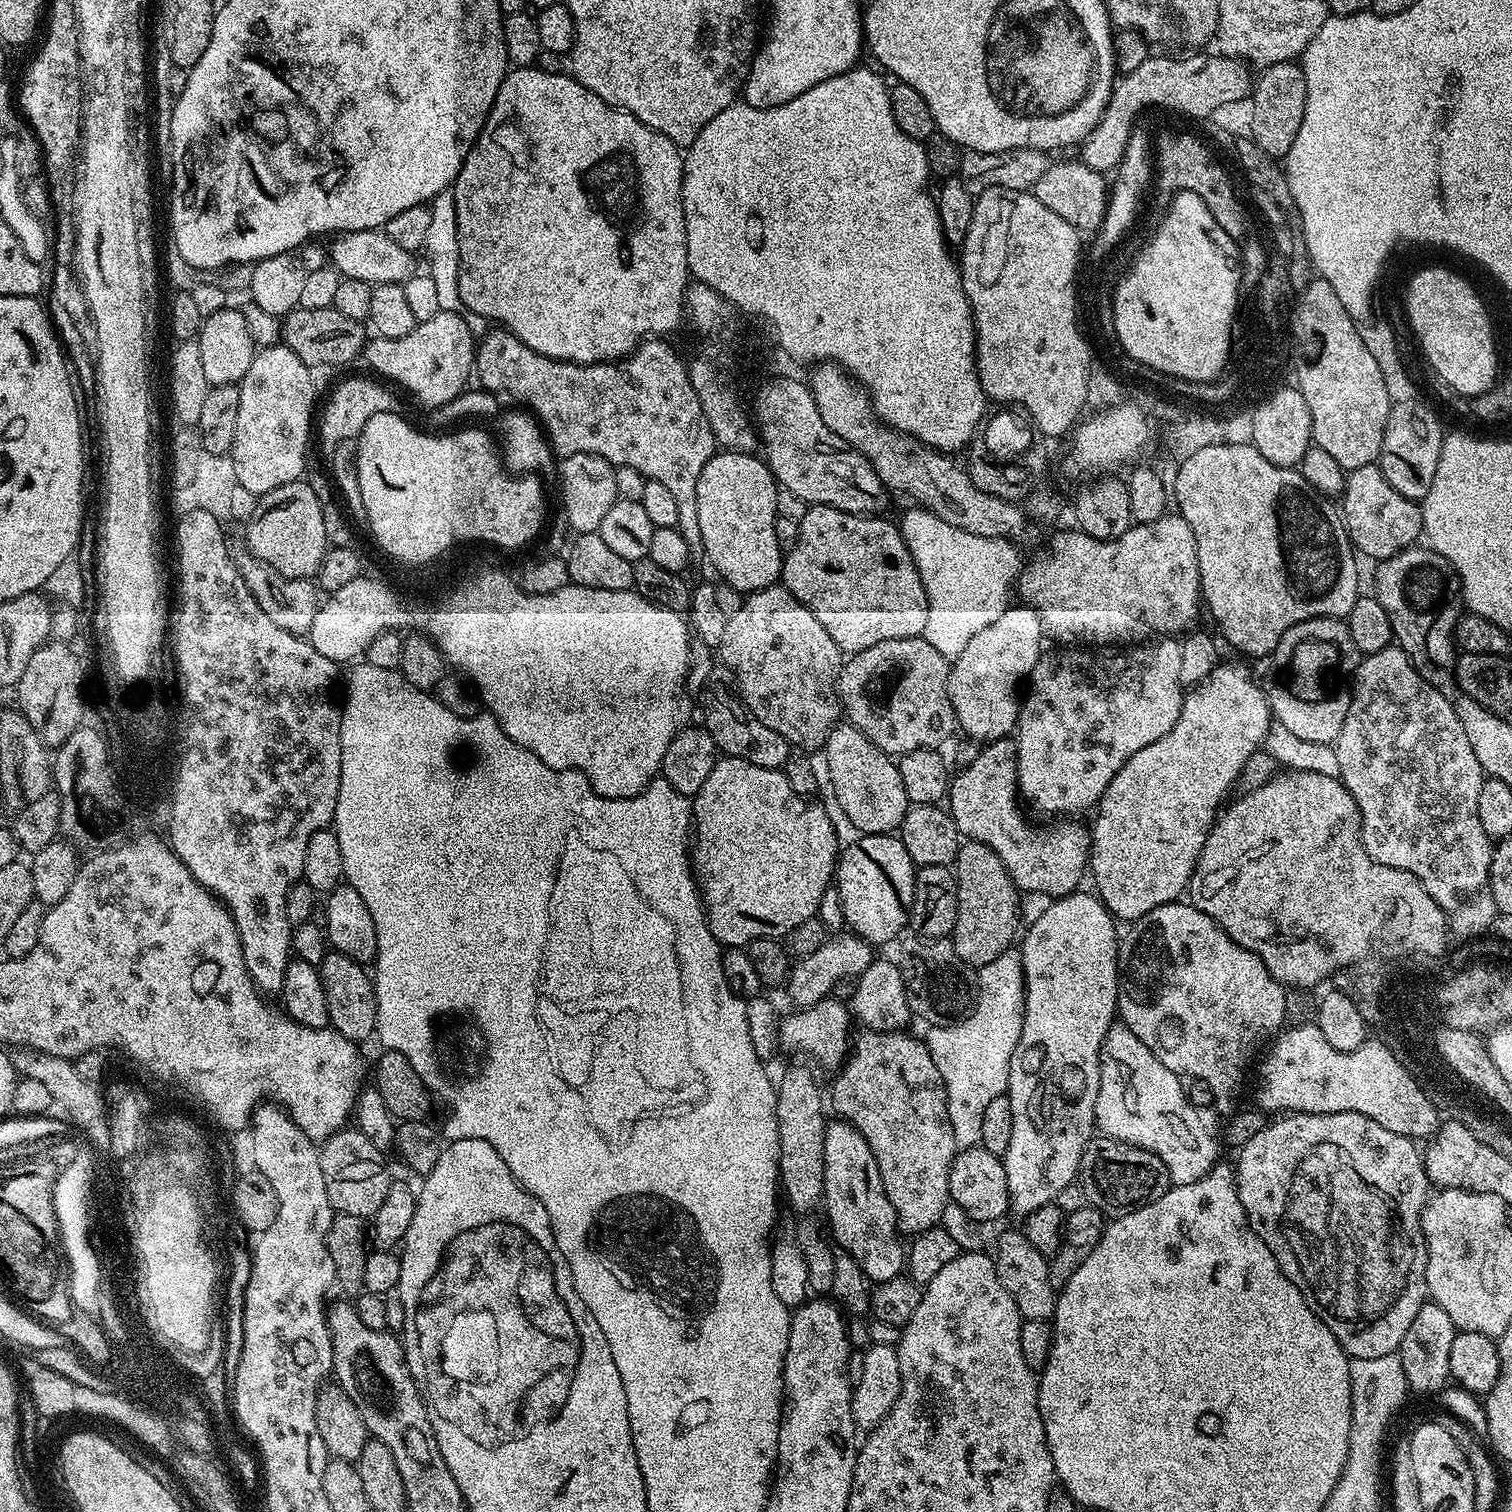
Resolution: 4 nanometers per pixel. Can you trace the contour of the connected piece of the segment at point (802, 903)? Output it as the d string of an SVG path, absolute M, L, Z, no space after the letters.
M724 756L717 759L714 770L710 770L710 775L706 777L706 782L702 782L702 790L698 790L696 795L691 797L692 801L692 823L694 825L694 839L690 844L690 863L692 875L696 878L696 886L700 889L700 899L704 901L704 913L708 919L710 932L714 934L721 946L725 949L740 948L761 938L783 938L787 936L794 926L802 926L810 917L817 915L820 911L822 894L833 883L836 865L838 863L838 853L842 844L836 841L836 824L828 817L828 812L820 804L811 804L813 801L807 796L799 796L790 786L790 782L784 776L783 771L774 768L759 768L737 756Z

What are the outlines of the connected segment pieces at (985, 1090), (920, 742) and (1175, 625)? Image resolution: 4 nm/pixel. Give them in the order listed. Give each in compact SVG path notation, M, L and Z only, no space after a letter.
M1009 950L979 969L976 1002L964 1019L927 1029L926 1043L938 1066L938 1074L942 1074L950 1130L954 1130L957 1149L979 1145L986 1106L1007 1093L1011 1055L1022 1034L1023 1016L1023 962L1019 951Z
M923 635L911 636L910 638L894 638L890 642L878 642L878 646L870 646L861 652L853 652L845 659L844 667L840 670L838 691L843 715L846 717L847 723L854 725L862 734L866 734L866 738L870 738L870 742L874 742L874 746L878 746L883 752L888 753L893 758L905 756L910 750L918 750L919 748L939 749L941 746L944 746L940 744L946 743L951 738L952 731L955 733L958 728L956 715L948 697L949 667L949 657L938 654L938 650L934 650L934 646L930 646L930 642L925 640Z
M1165 514L1158 517L1156 521L1146 522L1145 524L1133 523L1124 534L1111 540L1099 540L1093 536L1086 535L1085 532L1073 530L1073 532L1060 532L1052 540L1048 552L1041 554L1037 560L1032 560L1023 565L1022 571L1018 577L1018 596L1020 596L1025 605L1030 607L1040 616L1040 622L1044 627L1045 633L1049 637L1060 640L1064 646L1112 646L1115 640L1120 640L1123 636L1128 636L1132 632L1132 624L1141 624L1144 628L1156 632L1152 634L1184 634L1193 627L1196 615L1202 612L1202 597L1200 595L1200 585L1198 583L1198 573L1196 563L1198 554L1196 553L1196 543L1194 542L1194 530L1179 514Z

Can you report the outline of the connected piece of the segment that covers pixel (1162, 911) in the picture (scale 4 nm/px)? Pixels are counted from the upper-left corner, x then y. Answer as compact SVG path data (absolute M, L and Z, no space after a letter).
M1173 902L1158 906L1154 910L1150 910L1150 914L1135 921L1129 928L1132 929L1125 936L1123 933L1122 939L1119 941L1117 954L1116 1011L1119 1019L1156 1055L1158 1062L1162 1062L1162 1066L1166 1066L1166 1070L1177 1074L1189 1072L1189 1077L1192 1080L1201 1080L1206 1082L1206 1086L1212 1088L1213 1097L1220 1098L1220 1096L1230 1095L1239 1086L1240 1079L1243 1078L1244 1071L1247 1070L1248 1063L1252 1060L1252 1055L1256 1051L1259 1053L1285 1027L1284 1019L1288 1016L1289 989L1272 977L1266 970L1262 958L1258 958L1258 954L1238 946L1238 942L1230 939L1212 919L1206 914L1202 914L1202 910L1195 908L1191 902Z

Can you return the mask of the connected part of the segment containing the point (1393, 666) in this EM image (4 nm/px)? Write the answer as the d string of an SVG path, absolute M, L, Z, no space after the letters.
M1398 646L1369 652L1360 660L1350 684L1350 695L1349 709L1346 710L1345 721L1342 722L1341 732L1334 743L1337 768L1335 771L1338 773L1338 779L1346 786L1346 790L1350 790L1360 811L1360 837L1366 846L1366 854L1370 854L1370 858L1382 866L1400 868L1418 878L1426 894L1430 894L1430 898L1434 898L1434 902L1438 902L1441 908L1455 909L1457 904L1463 904L1468 897L1476 895L1488 884L1488 871L1494 847L1492 837L1482 830L1482 818L1478 818L1478 794L1486 777L1482 766L1478 766L1478 758L1474 758L1474 750L1470 750L1470 742L1462 731L1462 722L1458 722L1458 714L1454 714L1450 701L1437 688L1422 679L1416 667L1408 660L1407 654Z

